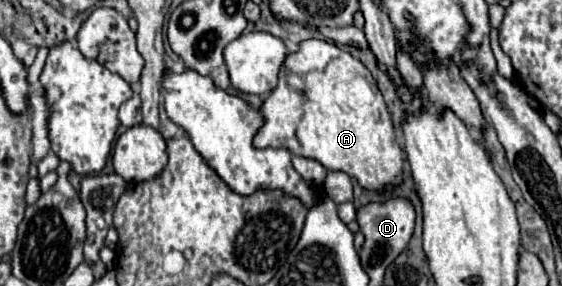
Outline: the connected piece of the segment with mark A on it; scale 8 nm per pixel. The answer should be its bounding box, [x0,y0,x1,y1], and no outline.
[255,40,405,190]

